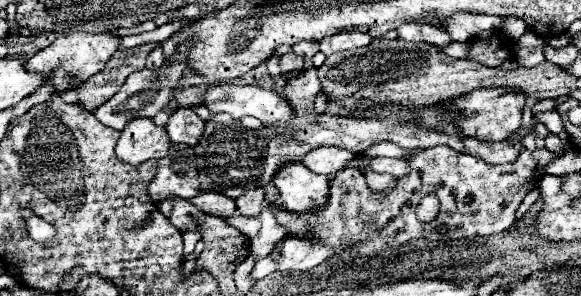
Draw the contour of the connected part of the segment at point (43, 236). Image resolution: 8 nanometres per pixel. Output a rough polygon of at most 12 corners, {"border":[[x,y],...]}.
{"border":[[24,210],[32,240],[48,242],[56,236],[54,226]]}

